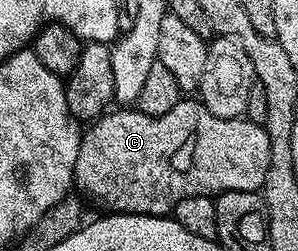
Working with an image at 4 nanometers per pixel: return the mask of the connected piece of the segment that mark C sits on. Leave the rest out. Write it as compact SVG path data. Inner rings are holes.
M194 98L179 99L178 104L172 106L172 110L168 110L168 114L160 114L159 116L149 116L130 106L118 110L122 112L114 111L110 110L99 116L87 127L90 129L85 129L82 132L82 141L80 142L80 150L76 158L76 170L74 171L74 184L77 191L83 197L89 198L91 196L96 203L103 204L106 207L103 209L109 210L111 213L127 212L128 214L140 214L141 216L165 216L173 213L176 202L180 202L189 196L214 198L219 193L226 191L258 192L264 186L264 178L268 174L268 134L263 125L245 118L216 118L216 114L212 114L212 110L208 110Z

